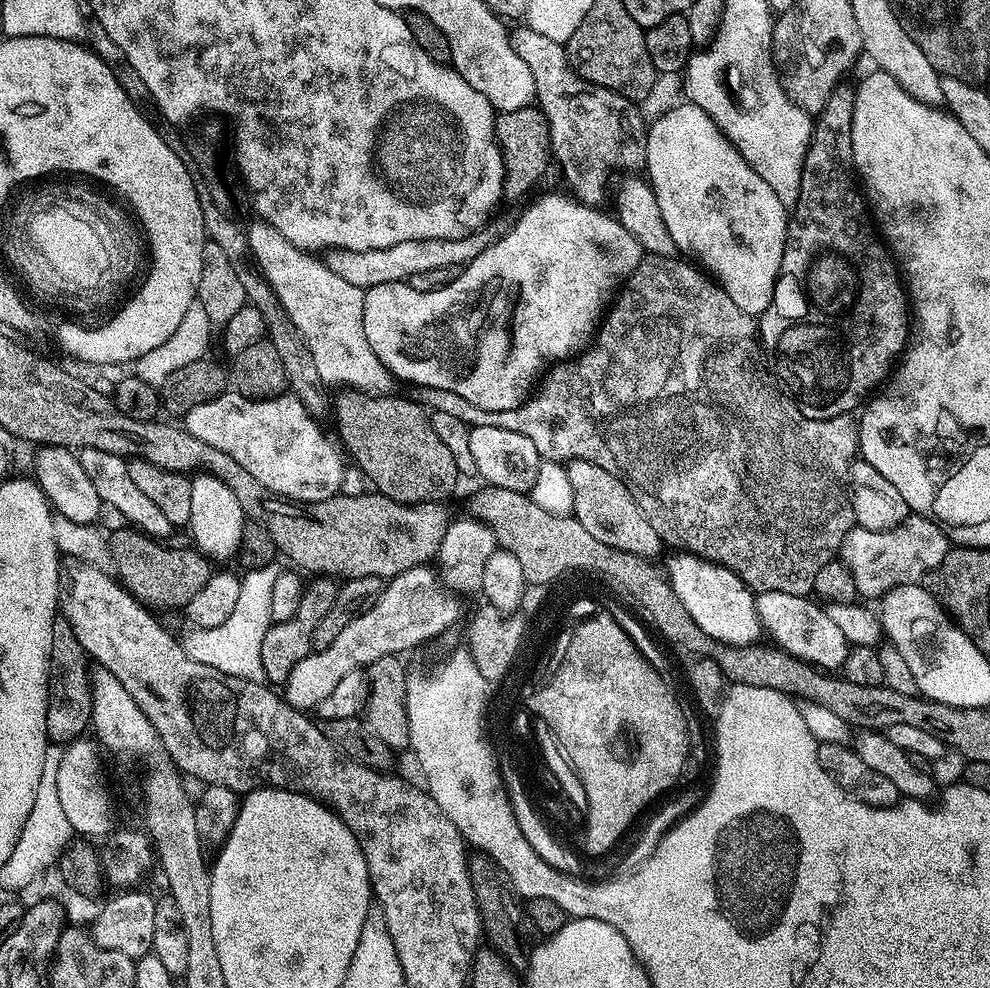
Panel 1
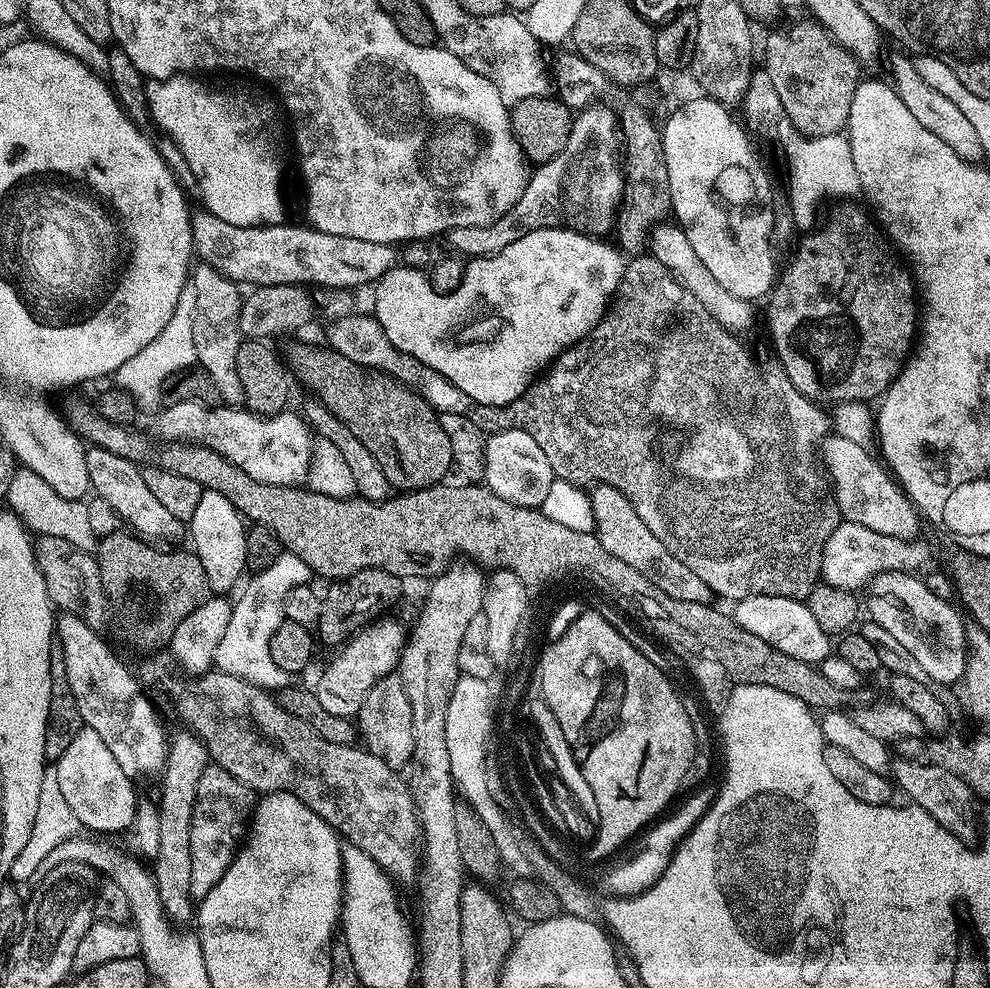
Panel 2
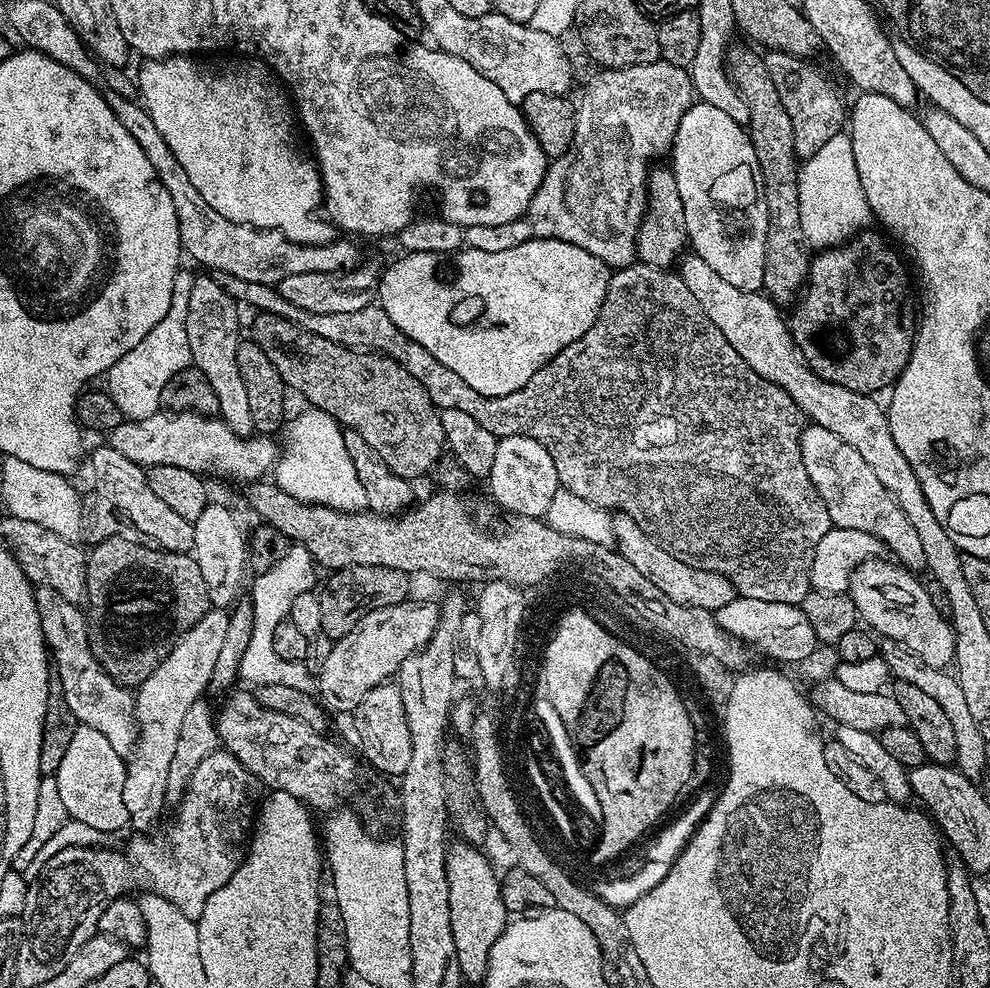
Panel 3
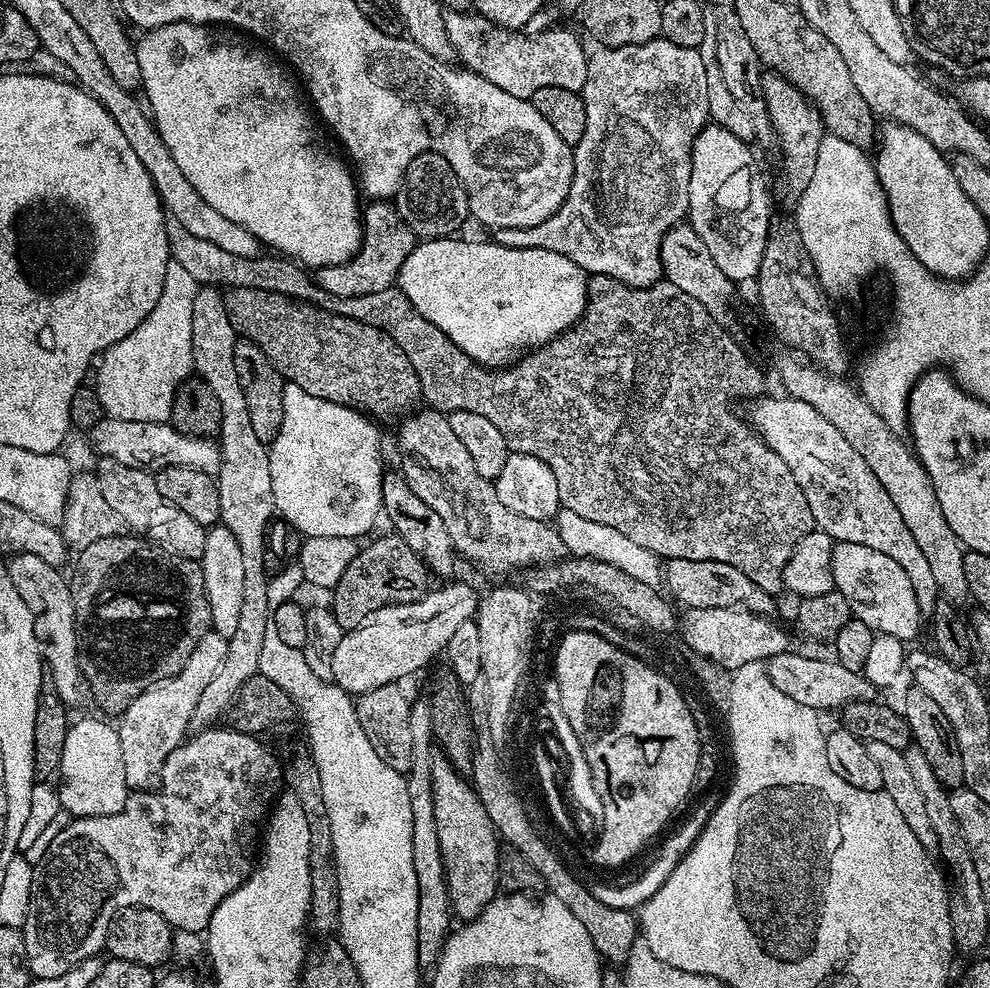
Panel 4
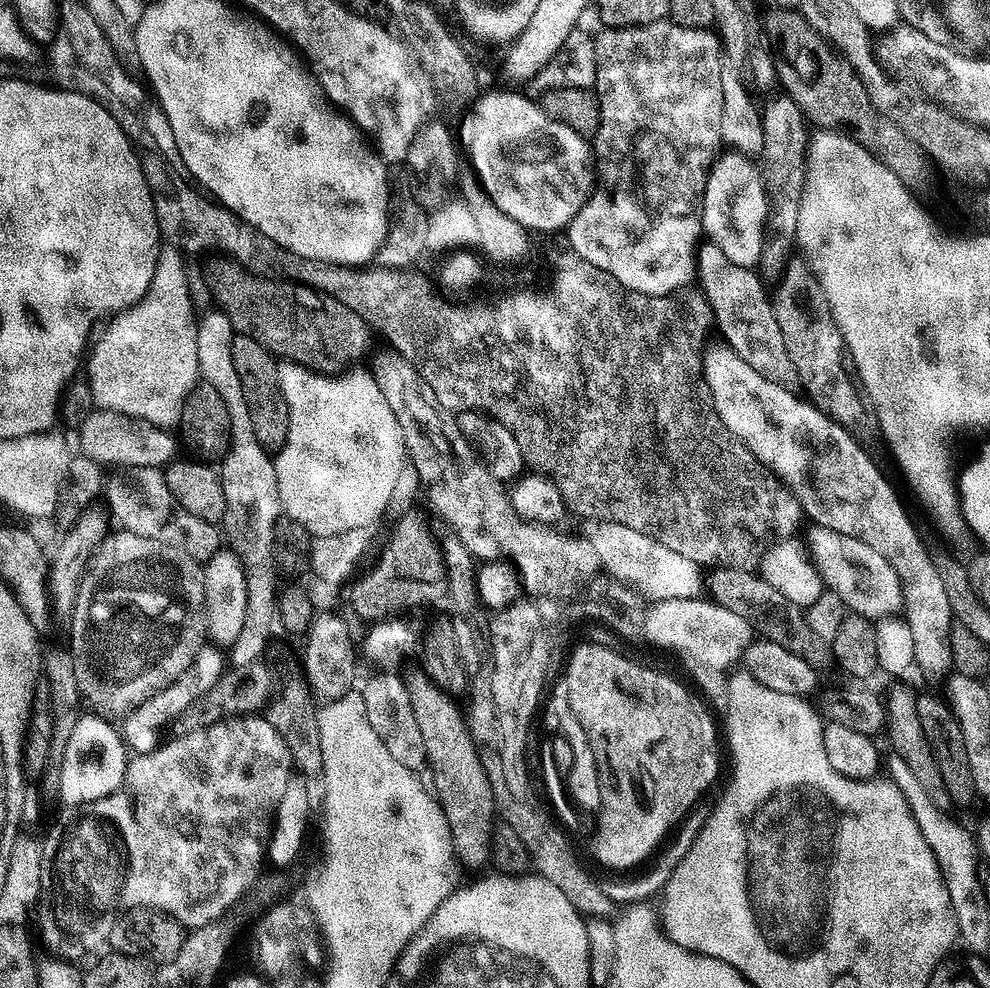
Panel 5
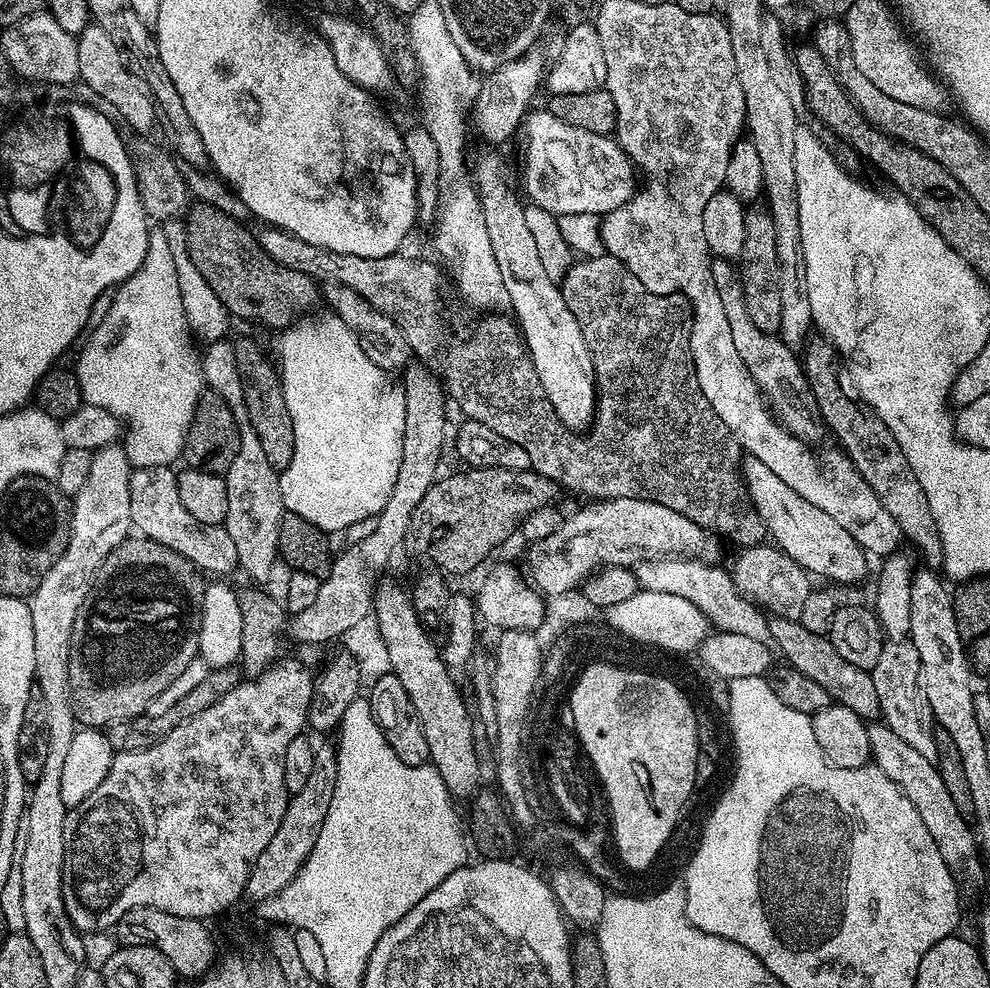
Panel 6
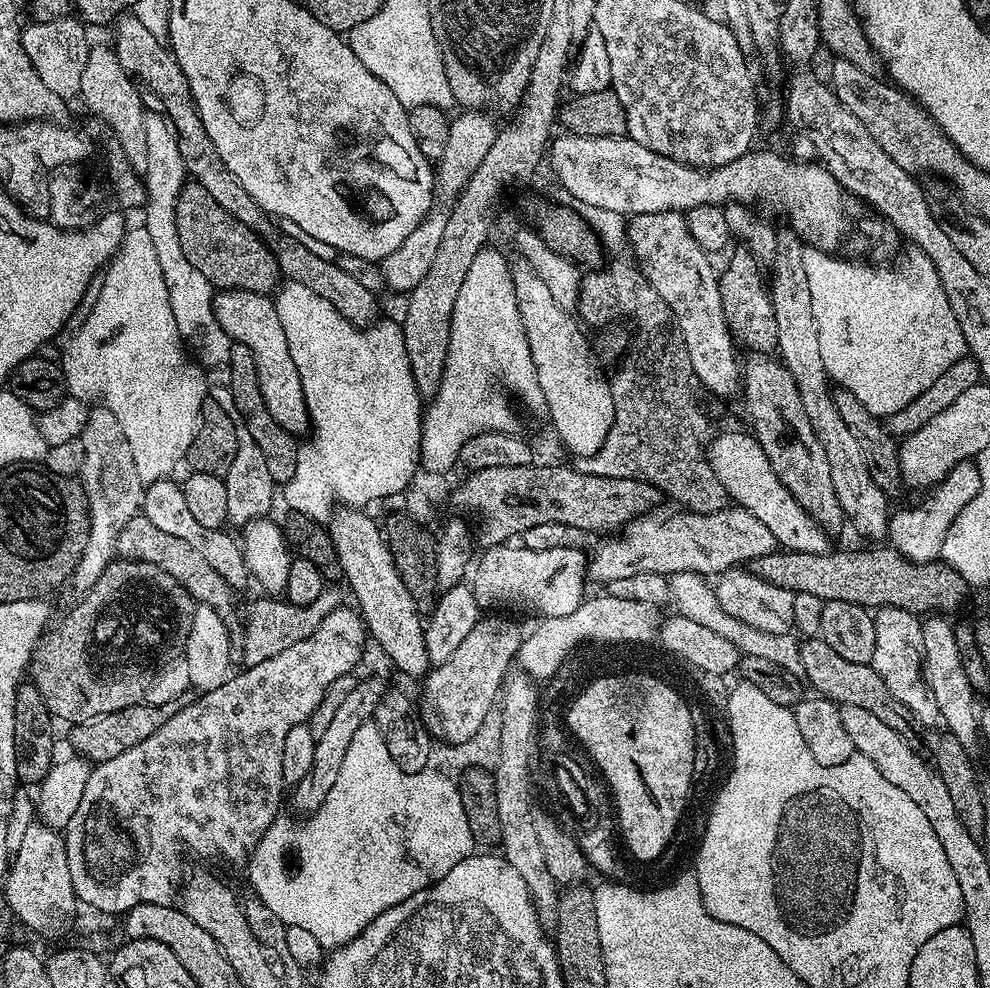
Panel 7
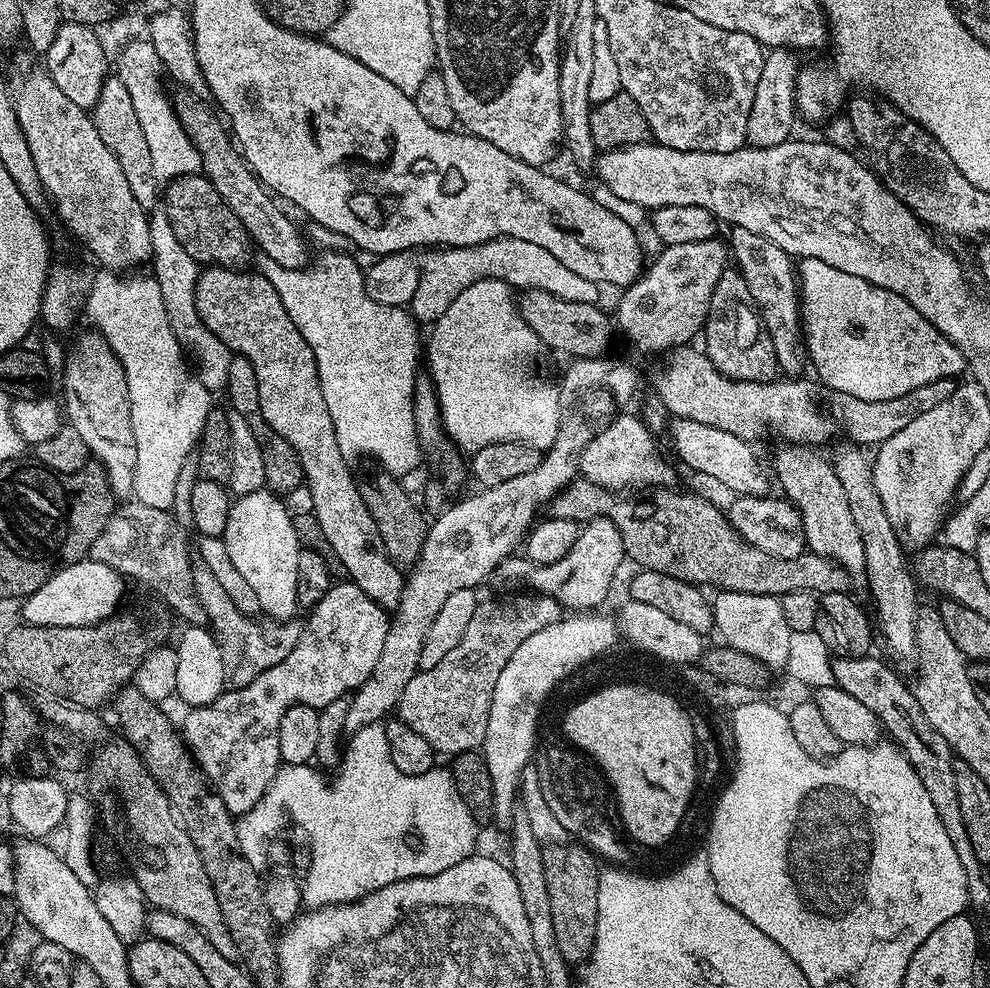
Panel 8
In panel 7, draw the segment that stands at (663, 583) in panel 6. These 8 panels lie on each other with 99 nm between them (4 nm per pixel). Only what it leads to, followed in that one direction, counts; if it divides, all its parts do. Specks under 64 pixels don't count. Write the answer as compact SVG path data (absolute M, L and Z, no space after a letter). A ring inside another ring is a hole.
M675 572L669 577L669 595L673 605L676 604L675 609L679 615L691 618L695 623L701 623L703 627L709 628L722 638L729 639L742 654L761 655L788 672L803 673L804 667L800 661L801 641L795 635L768 635L746 625L740 619L731 617L719 606L716 591L707 583L705 577L697 575L696 572Z

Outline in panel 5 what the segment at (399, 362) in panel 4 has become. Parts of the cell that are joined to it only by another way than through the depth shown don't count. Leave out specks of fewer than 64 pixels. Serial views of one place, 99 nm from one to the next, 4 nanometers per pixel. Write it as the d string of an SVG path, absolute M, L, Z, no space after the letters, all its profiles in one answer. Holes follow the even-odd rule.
M220 254L217 257L217 260L209 262L208 269L203 269L202 275L208 282L208 290L212 293L215 307L224 312L226 318L230 318L233 333L254 338L254 342L261 344L267 352L277 358L302 364L325 374L339 371L344 366L342 364L351 359L358 359L367 350L370 329L361 316L350 310L350 306L342 306L342 302L338 302L327 292L318 292L314 288L295 282L281 282L276 278L255 276L227 255Z

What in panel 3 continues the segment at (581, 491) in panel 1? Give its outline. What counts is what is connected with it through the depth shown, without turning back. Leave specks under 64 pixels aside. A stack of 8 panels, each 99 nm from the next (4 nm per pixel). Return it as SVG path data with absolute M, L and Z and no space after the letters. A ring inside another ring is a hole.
M616 512L611 519L612 539L616 551L621 552L626 562L632 563L644 577L650 578L650 582L654 582L654 586L658 586L658 590L662 590L662 594L670 598L670 602L678 602L682 606L694 606L698 610L715 614L718 610L722 610L722 606L726 606L726 602L736 599L735 588L722 574L702 570L698 566L682 562L682 558L674 558L670 550L652 540L650 534L646 534L646 530L642 530L642 526L638 526L638 522L634 522L634 518L630 518L625 512Z

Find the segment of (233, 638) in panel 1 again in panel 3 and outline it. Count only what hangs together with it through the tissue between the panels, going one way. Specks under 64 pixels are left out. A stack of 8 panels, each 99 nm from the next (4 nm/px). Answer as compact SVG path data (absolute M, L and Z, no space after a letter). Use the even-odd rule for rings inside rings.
M289 543L286 554L274 562L274 566L263 569L260 577L252 584L252 613L254 614L254 626L250 634L250 646L246 646L246 654L242 654L239 679L249 680L252 686L261 684L277 684L278 686L294 686L294 690L308 690L313 687L314 676L308 673L308 664L298 660L278 658L274 654L273 628L281 620L289 619L288 611L294 606L294 598L303 592L311 592L317 587L316 572L318 565L312 559L310 550L301 544Z

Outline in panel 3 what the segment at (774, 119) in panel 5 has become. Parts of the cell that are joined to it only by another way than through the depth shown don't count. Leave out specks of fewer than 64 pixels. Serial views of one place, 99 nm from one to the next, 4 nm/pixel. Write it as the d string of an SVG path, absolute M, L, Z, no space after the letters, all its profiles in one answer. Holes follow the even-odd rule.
M775 50L763 53L764 65L770 74L770 82L774 82L774 90L778 90L778 98L790 114L790 126L794 126L794 150L797 157L813 156L830 138L834 138L846 124L846 104L836 89L836 84L811 59L786 54Z

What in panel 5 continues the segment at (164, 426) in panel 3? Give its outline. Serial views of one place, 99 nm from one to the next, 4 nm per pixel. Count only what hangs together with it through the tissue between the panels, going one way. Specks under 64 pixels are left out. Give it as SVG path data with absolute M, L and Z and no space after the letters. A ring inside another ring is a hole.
M108 408L93 410L78 429L80 435L79 455L94 458L102 466L117 464L117 469L126 468L158 468L163 469L172 463L177 455L178 440L171 431L154 426L137 416L127 416L119 410L112 412Z

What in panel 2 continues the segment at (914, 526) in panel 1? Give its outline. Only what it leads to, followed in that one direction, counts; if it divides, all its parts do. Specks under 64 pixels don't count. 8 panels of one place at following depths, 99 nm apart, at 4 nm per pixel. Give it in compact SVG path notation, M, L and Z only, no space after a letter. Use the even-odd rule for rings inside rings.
M841 519L840 525L826 538L826 546L822 552L820 574L823 583L844 588L847 592L859 593L871 585L876 576L883 572L919 573L919 568L929 567L928 559L932 552L923 538L903 540L890 534L878 534L866 526L858 526L858 522Z

